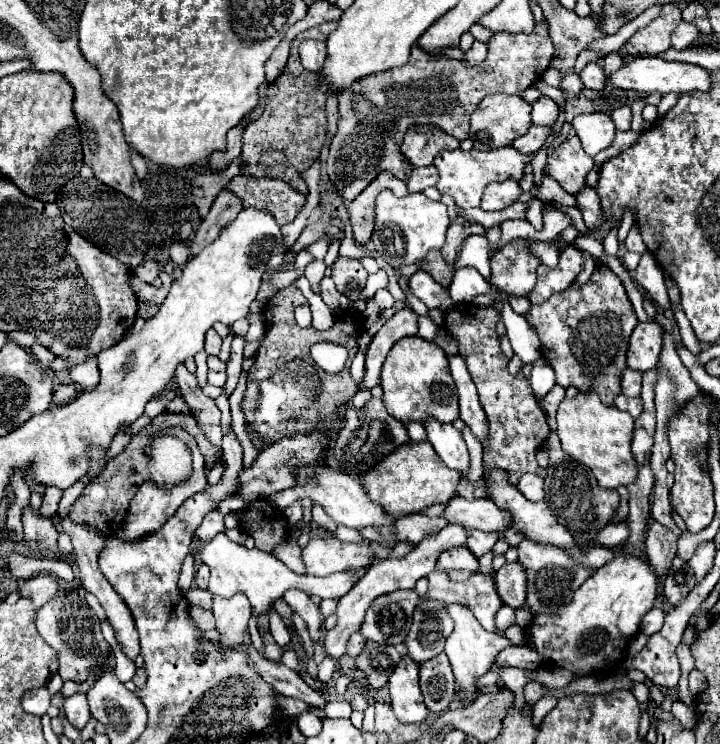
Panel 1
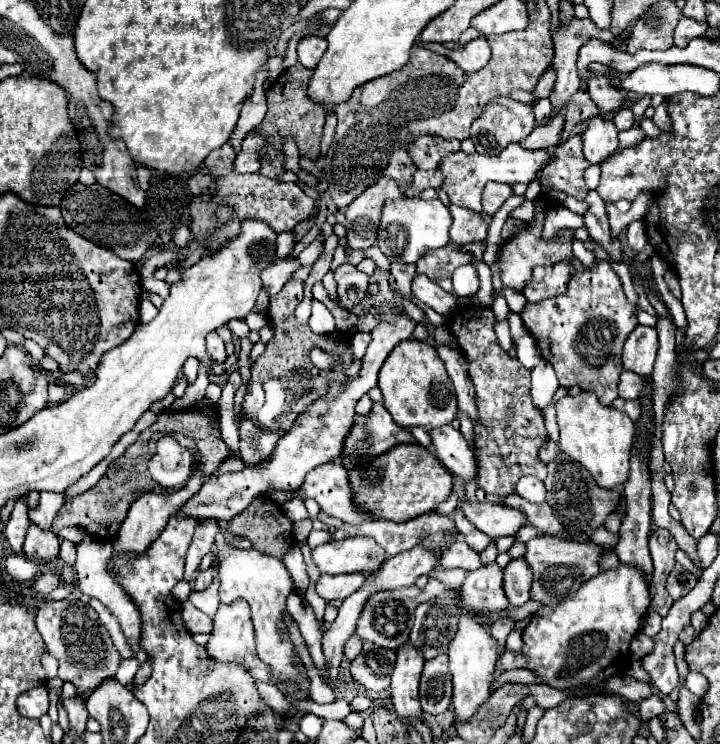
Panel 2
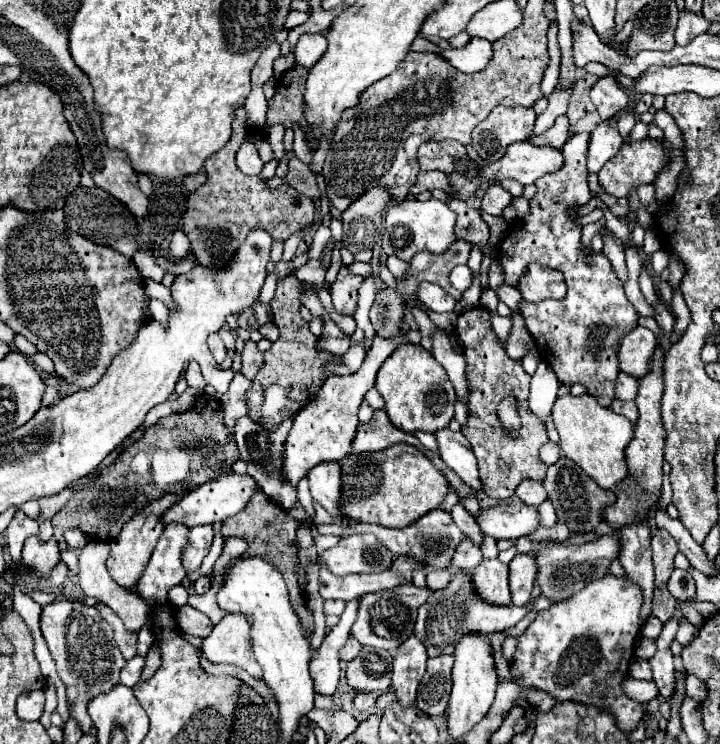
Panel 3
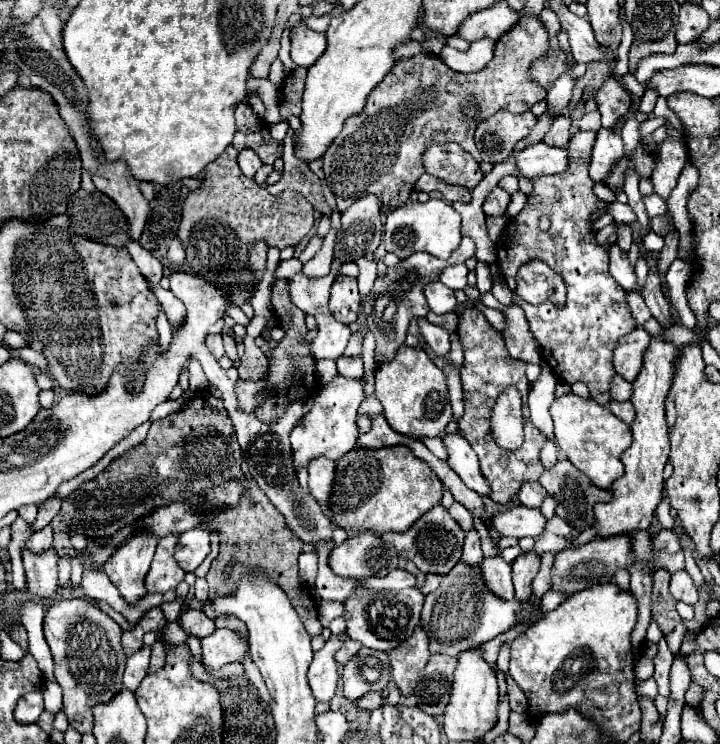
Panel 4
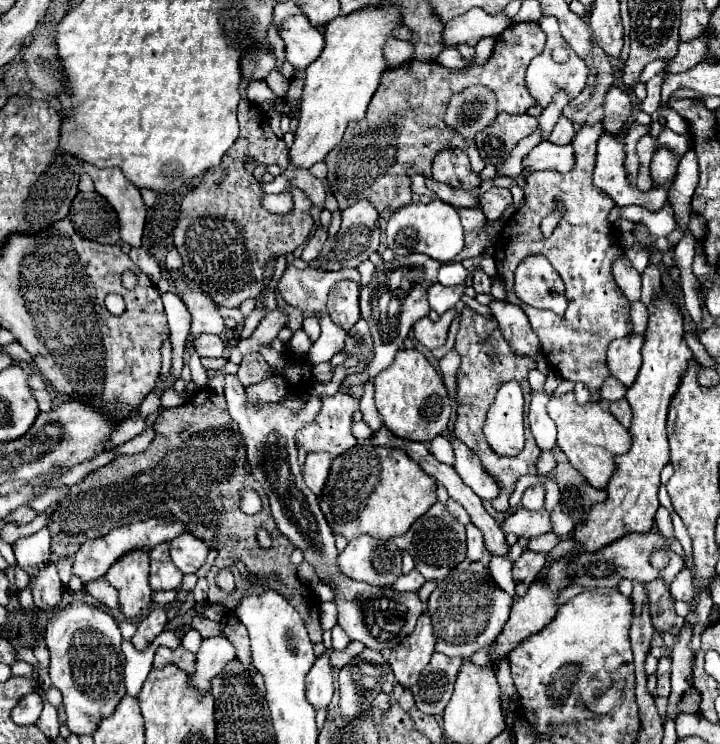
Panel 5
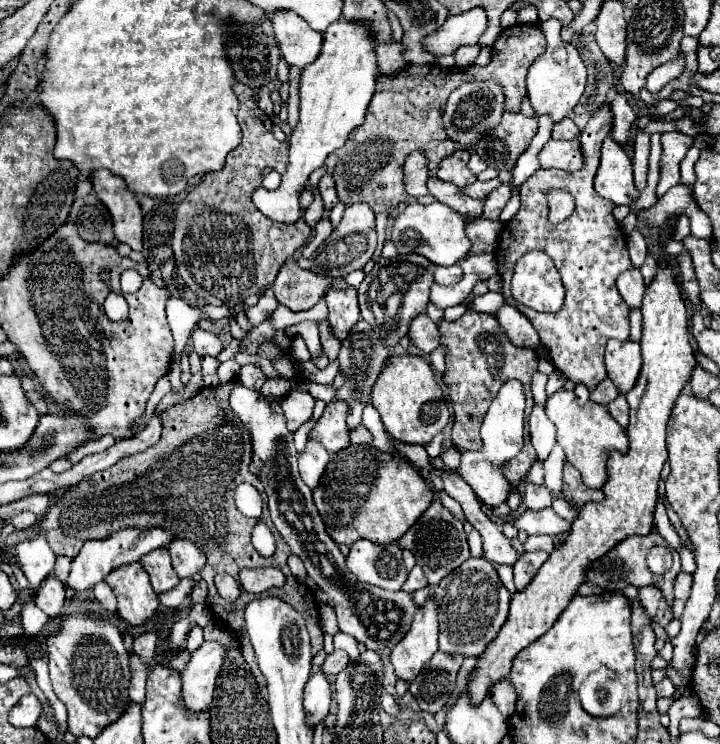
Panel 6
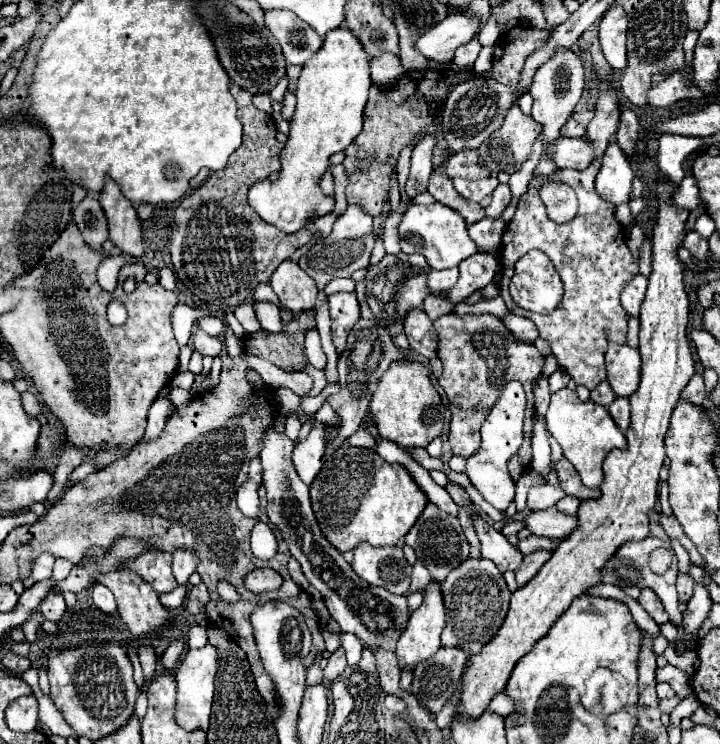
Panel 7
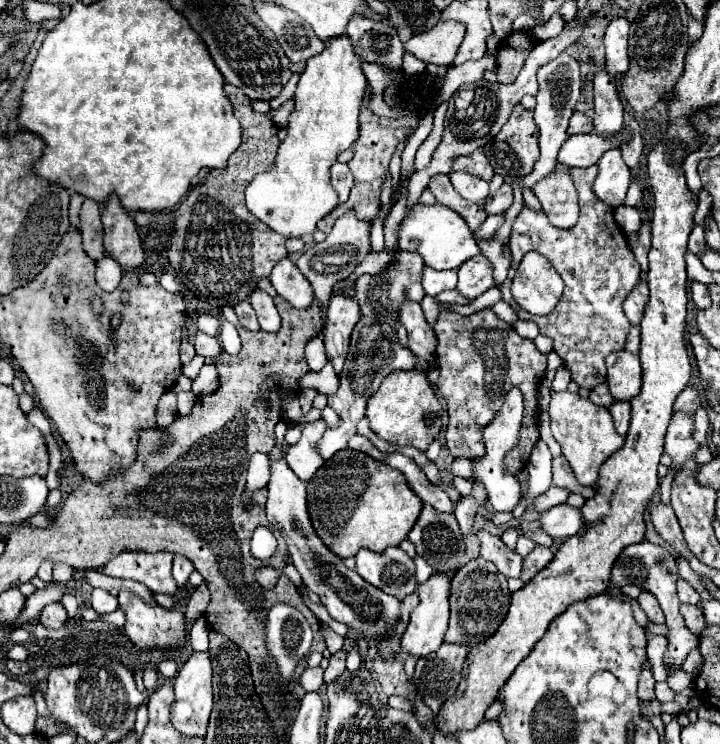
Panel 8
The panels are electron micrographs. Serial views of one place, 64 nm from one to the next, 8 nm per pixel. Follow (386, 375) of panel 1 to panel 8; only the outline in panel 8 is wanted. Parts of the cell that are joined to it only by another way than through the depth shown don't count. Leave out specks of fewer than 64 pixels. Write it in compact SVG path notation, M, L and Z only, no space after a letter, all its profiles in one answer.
M412 368L412 372L390 372L382 380L378 392L368 400L366 416L370 420L370 428L382 440L394 446L414 446L418 450L426 450L438 438L442 428L440 400L432 390L426 374L418 368Z

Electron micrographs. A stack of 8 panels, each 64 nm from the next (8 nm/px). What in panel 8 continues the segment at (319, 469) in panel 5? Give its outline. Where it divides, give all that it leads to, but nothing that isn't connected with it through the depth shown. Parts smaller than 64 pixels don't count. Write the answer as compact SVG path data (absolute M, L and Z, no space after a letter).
M316 420L304 426L302 438L288 448L286 462L302 482L308 482L314 476L314 472L320 468L320 464L324 464L320 452L316 452L316 444L320 442L320 436L324 432L326 432L324 420Z

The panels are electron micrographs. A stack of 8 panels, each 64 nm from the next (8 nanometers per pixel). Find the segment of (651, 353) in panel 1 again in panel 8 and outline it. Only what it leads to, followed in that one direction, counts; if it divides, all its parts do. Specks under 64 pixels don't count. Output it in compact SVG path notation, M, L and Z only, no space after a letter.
M628 350L610 352L606 358L608 386L614 400L630 400L640 392L640 358Z

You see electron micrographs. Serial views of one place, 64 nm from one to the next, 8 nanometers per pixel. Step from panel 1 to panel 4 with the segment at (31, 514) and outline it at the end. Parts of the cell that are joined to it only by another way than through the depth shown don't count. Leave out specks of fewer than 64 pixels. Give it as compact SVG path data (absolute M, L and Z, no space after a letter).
M54 548L44 552L22 552L28 588L40 600L50 600L58 588L58 554Z

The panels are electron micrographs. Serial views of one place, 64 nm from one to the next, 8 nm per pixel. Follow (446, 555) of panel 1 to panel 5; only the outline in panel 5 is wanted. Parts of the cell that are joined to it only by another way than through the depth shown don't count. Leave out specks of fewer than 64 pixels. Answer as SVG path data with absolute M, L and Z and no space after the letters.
M468 524L466 526L466 558L468 560L472 560L472 562L476 562L476 560L482 560L482 556L484 556L484 538L480 536L480 530L474 526L474 524Z

